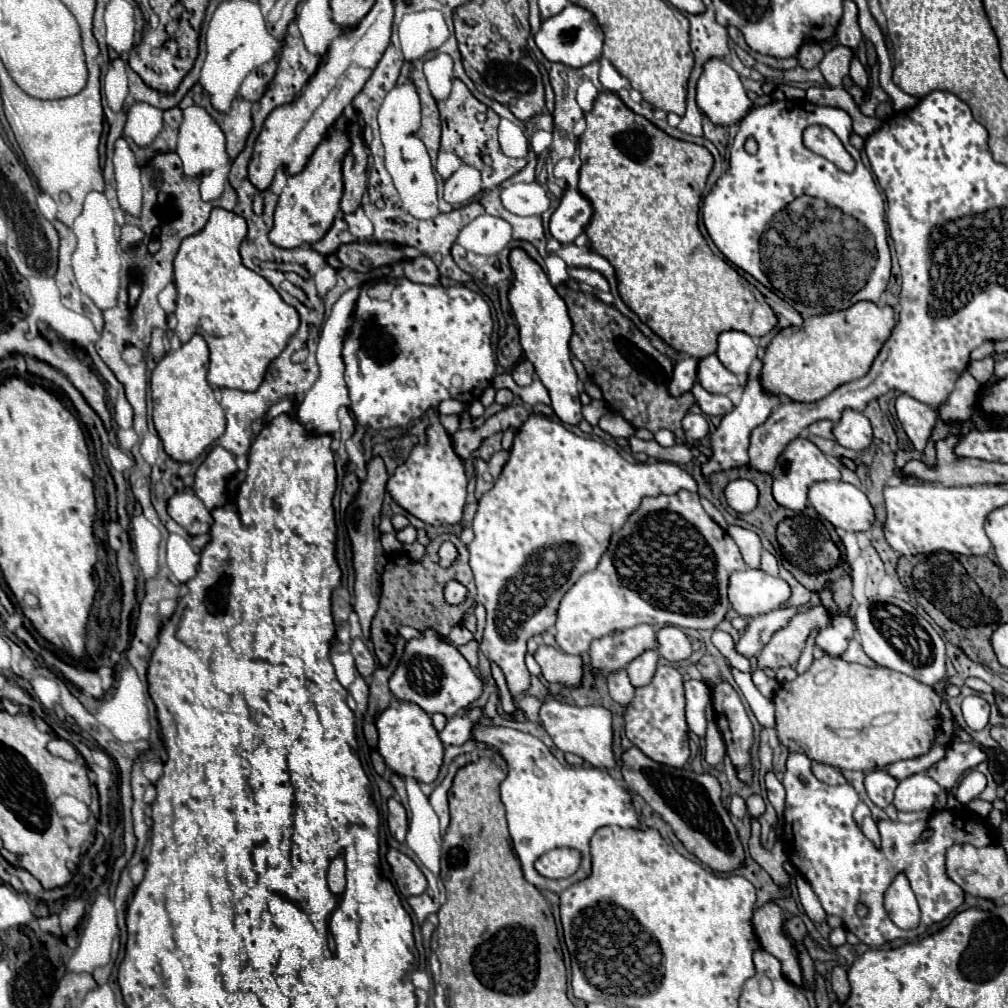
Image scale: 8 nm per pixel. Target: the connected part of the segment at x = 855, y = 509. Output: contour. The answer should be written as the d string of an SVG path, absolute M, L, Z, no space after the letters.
M820 481L810 487L808 499L820 517L844 531L868 531L874 523L874 509L868 497L844 481Z

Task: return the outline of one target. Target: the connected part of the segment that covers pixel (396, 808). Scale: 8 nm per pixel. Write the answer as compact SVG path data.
M388 799L388 827L390 827L390 833L396 837L396 841L404 841L404 835L406 835L406 829L408 829L408 819L406 819L406 809L402 807L402 803L398 799Z

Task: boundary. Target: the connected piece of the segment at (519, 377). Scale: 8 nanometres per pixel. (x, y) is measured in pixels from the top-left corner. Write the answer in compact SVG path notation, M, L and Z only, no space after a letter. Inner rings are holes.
M526 359L526 361L522 361L522 363L518 363L518 365L514 367L512 377L514 377L514 381L516 381L520 387L526 387L526 385L532 383L532 373L534 373L534 367L532 367L532 363Z

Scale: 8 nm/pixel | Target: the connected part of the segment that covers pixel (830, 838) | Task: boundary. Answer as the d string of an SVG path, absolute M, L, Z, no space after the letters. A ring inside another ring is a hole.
M790 751L788 759L786 759L786 771L784 771L784 779L782 779L784 787L786 787L786 811L784 811L784 829L782 829L782 839L784 839L784 847L786 843L792 847L792 853L798 857L798 863L794 863L798 867L798 871L804 875L804 879L812 885L814 893L818 895L824 911L828 915L838 915L844 921L844 927L848 931L852 931L862 943L866 943L868 947L880 947L888 941L894 939L914 939L922 933L926 933L926 929L932 923L942 923L950 913L954 913L962 903L964 903L964 891L960 889L960 885L956 885L948 875L946 875L946 849L950 849L954 843L970 843L970 845L994 845L996 837L992 835L992 829L988 825L986 819L968 813L968 809L964 807L964 827L956 827L954 819L960 819L962 815L958 811L952 809L940 809L936 813L932 813L932 817L928 819L918 819L914 823L900 823L900 821L890 821L890 819L882 819L878 821L878 831L880 831L880 841L882 847L876 847L870 839L864 837L864 833L860 831L860 827L856 825L852 813L854 807L858 805L858 793L854 791L852 785L844 783L838 787L826 785L822 781L818 781L812 773L812 761L798 751ZM800 777L806 779L806 783L800 781ZM924 831L932 831L932 837L924 839L922 833ZM904 873L910 881L910 887L918 899L920 905L920 925L912 931L904 931L900 927L896 927L890 919L888 913L884 909L884 891L888 889L888 885L892 883L892 879ZM858 903L866 903L870 907L868 919L860 919L856 915L856 905Z

